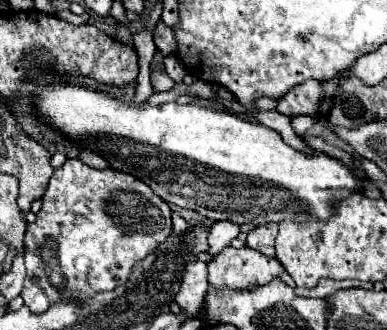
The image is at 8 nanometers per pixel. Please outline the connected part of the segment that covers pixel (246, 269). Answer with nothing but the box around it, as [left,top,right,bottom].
[209,248,285,290]

